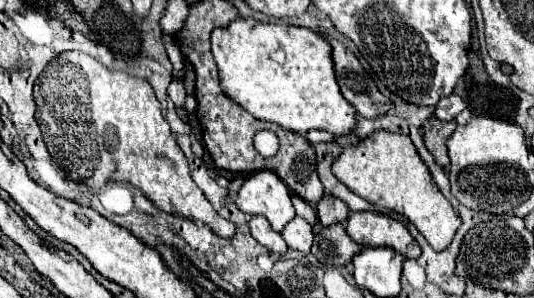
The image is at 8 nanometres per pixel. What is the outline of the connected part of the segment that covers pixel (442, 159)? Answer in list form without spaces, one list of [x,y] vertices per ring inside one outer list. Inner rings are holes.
[[[430,118],[424,126],[422,126],[422,138],[424,138],[424,146],[430,150],[430,154],[434,156],[436,164],[446,168],[448,166],[448,152],[446,152],[446,140],[452,136],[452,132],[456,130],[456,120],[452,122],[442,122],[438,118]]]

